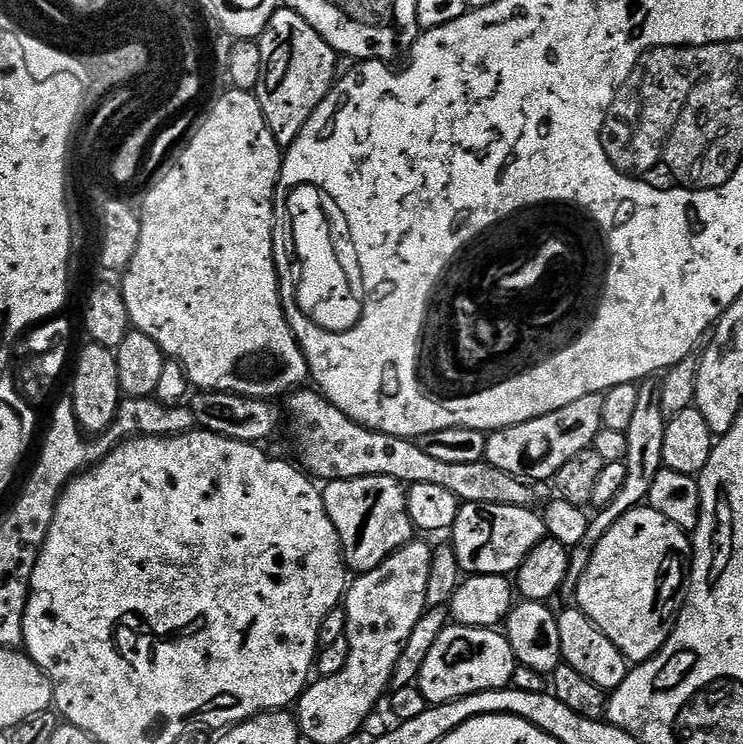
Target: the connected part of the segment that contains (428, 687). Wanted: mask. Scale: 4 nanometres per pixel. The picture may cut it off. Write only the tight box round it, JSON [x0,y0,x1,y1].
[418,622,517,705]

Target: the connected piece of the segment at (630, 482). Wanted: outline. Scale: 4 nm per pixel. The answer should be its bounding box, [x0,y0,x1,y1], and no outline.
[559,375,667,598]

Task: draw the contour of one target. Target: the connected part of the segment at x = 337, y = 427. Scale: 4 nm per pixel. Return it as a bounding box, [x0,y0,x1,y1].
[286,386,536,507]

